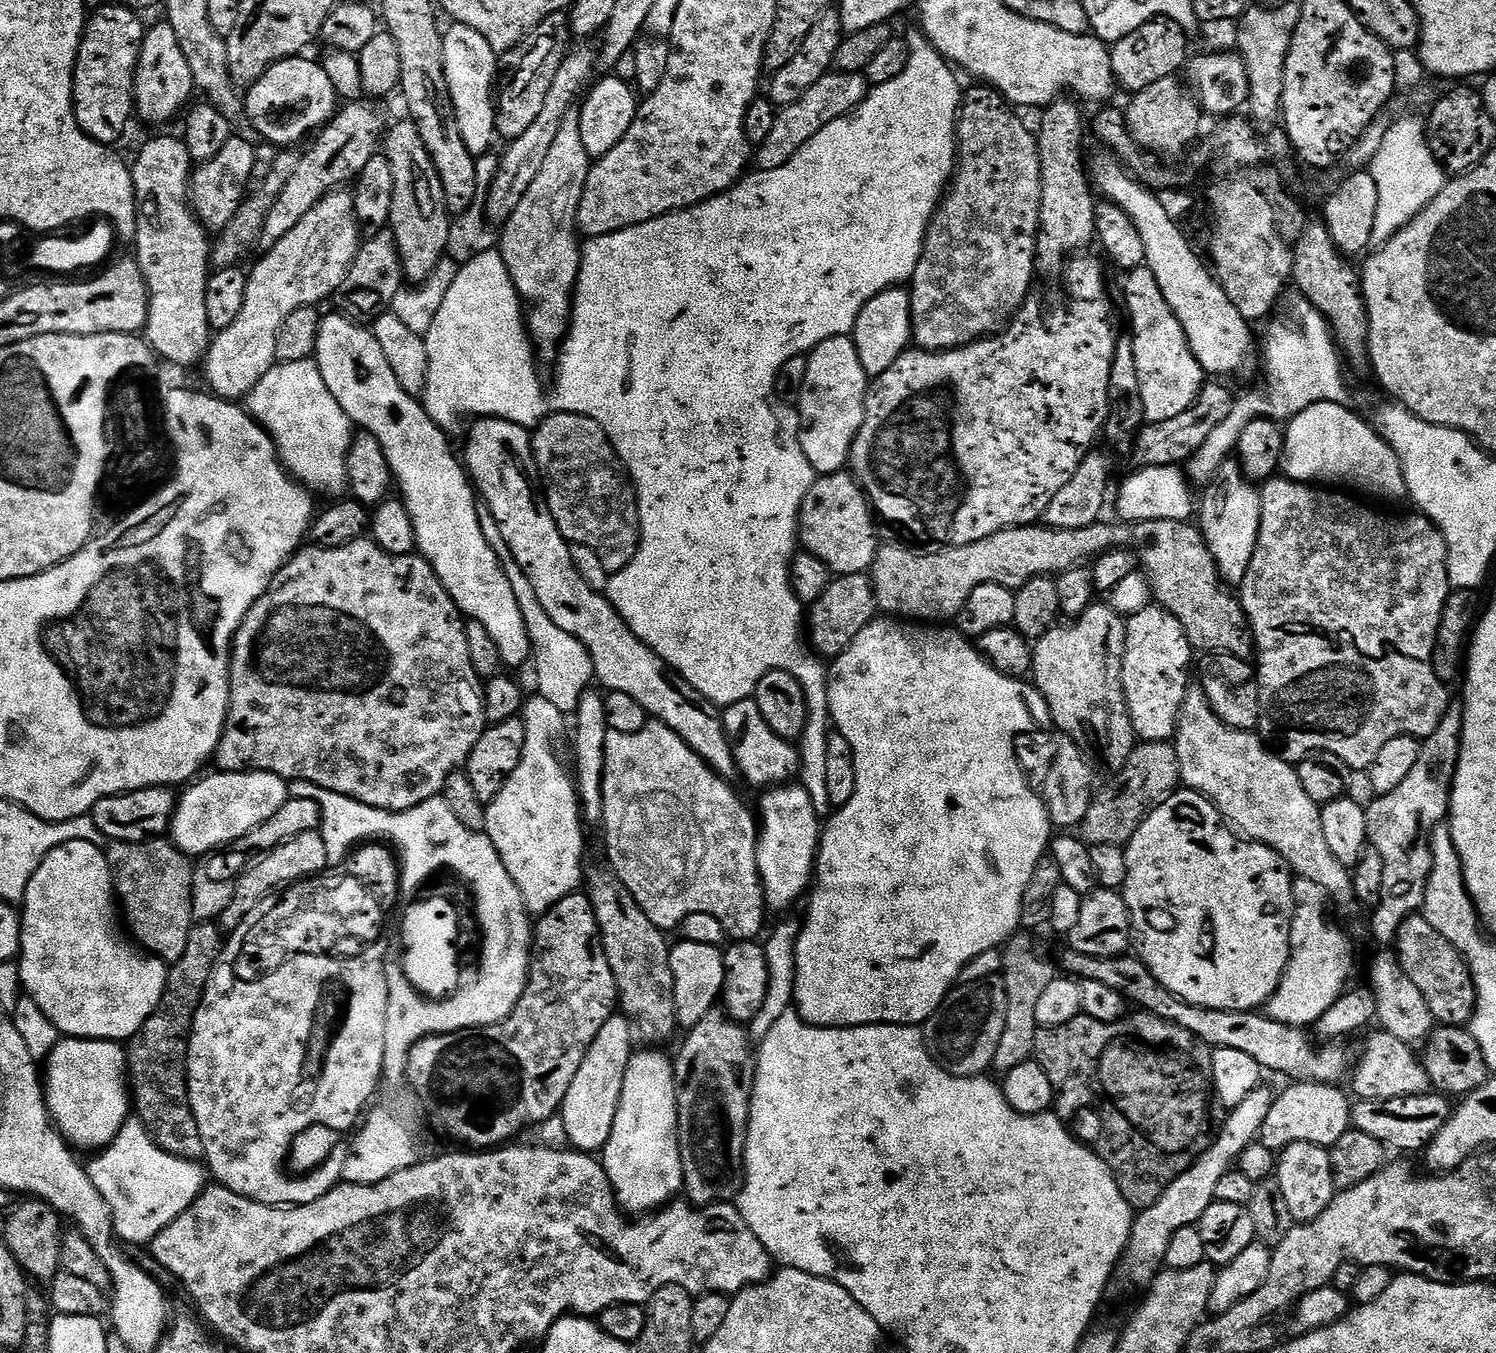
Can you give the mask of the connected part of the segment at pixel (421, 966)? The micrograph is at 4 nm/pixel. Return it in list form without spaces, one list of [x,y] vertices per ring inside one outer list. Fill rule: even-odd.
[[[443,901],[417,906],[410,904],[405,908],[400,936],[403,970],[419,994],[433,1000],[447,998],[462,984],[462,969],[455,959],[455,945],[459,941],[455,933],[455,908]]]

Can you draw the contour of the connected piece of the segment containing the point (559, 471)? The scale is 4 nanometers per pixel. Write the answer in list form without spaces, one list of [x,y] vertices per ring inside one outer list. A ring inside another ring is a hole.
[[[574,412],[550,414],[531,433],[530,443],[535,471],[537,468],[544,475],[543,491],[546,493],[548,512],[564,539],[569,545],[581,544],[594,550],[609,574],[625,568],[636,555],[640,543],[640,510],[636,507],[636,493],[629,477],[622,471],[616,449],[604,435],[600,424],[588,416],[578,417]]]

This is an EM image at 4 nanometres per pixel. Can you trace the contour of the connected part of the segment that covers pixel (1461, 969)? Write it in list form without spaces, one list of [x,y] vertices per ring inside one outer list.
[[[1420,914],[1403,920],[1396,931],[1394,951],[1402,970],[1418,986],[1426,1006],[1430,1006],[1433,1021],[1440,1026],[1464,1026],[1471,1021],[1476,1008],[1476,989],[1472,986],[1472,974],[1464,963],[1460,951],[1442,934],[1438,934]]]

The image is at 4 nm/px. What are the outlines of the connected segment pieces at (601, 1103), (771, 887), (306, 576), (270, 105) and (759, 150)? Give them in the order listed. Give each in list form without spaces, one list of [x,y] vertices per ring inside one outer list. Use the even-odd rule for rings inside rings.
[[[613,1018],[598,1030],[598,1038],[590,1042],[570,1090],[566,1090],[564,1107],[558,1116],[564,1120],[567,1143],[577,1152],[585,1154],[599,1153],[610,1138],[614,1126],[614,1114],[618,1114],[618,1102],[622,1094],[622,1082],[626,1078],[628,1061],[634,1055],[634,1033],[631,1025],[623,1018]]]
[[[788,786],[773,787],[769,791],[773,792],[761,802],[756,841],[757,870],[763,885],[764,902],[776,912],[790,907],[804,891],[804,895],[809,891],[822,835],[822,824],[807,790],[803,786],[784,787]]]
[[[368,538],[337,548],[301,547],[295,556],[280,567],[280,573],[272,579],[264,597],[257,600],[236,629],[235,639],[238,643],[230,656],[228,722],[224,735],[220,737],[220,745],[216,748],[215,767],[222,772],[269,772],[289,782],[305,780],[334,794],[349,796],[357,804],[376,807],[380,812],[408,812],[431,796],[441,795],[450,774],[467,765],[486,727],[482,684],[476,681],[478,668],[470,658],[465,627],[460,609],[442,586],[434,569],[419,554],[391,556]],[[267,628],[268,657],[264,660],[263,676],[256,669],[256,643],[263,638]]]
[[[301,54],[277,60],[247,89],[248,120],[253,130],[269,144],[296,146],[292,144],[298,143],[307,132],[315,133],[334,115],[338,97],[323,63],[316,61],[315,64],[306,57]]]
[[[839,70],[829,71],[827,76],[813,82],[794,103],[781,107],[776,113],[774,130],[770,130],[766,142],[758,145],[754,152],[754,164],[759,171],[778,170],[778,166],[786,166],[790,158],[818,130],[825,128],[831,120],[846,116],[866,95],[866,80],[860,74],[845,74]]]

